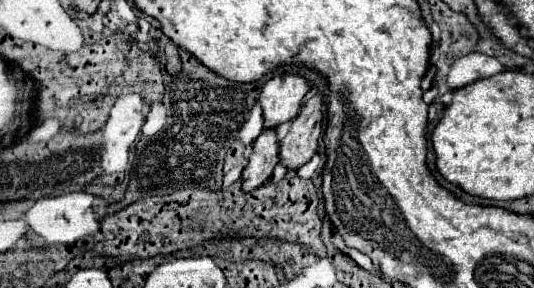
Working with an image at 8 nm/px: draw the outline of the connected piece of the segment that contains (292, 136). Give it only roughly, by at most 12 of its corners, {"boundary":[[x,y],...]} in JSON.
{"boundary":[[322,96],[306,102],[284,140],[280,164],[298,170],[318,150]]}

